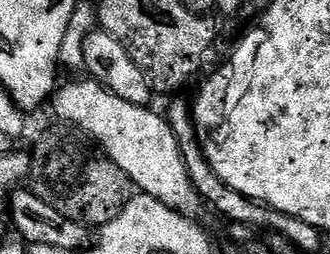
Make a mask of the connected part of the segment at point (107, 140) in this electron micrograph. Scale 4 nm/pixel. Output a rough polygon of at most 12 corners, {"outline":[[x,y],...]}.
{"outline":[[62,84],[55,112],[141,193],[197,215],[181,144],[150,106]]}

